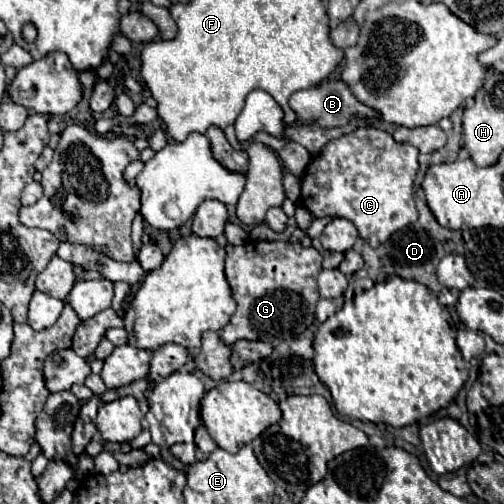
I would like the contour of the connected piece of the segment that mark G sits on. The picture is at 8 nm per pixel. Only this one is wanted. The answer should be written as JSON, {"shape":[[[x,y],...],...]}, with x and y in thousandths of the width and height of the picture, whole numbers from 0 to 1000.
{"shape":[[[490,476],[478,488],[450,484],[446,548],[470,595],[470,619],[442,651],[442,679],[462,687],[470,675],[526,675],[546,671],[581,675],[605,659],[625,635],[625,607],[633,599],[629,544],[641,536],[637,504],[593,480],[518,480]]]}

